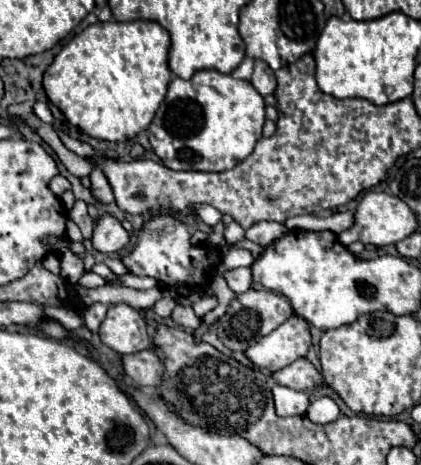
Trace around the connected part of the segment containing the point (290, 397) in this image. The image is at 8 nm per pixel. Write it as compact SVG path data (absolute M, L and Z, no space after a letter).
M273 386L273 400L279 416L295 416L295 414L305 414L309 406L309 394L299 392L287 386Z

